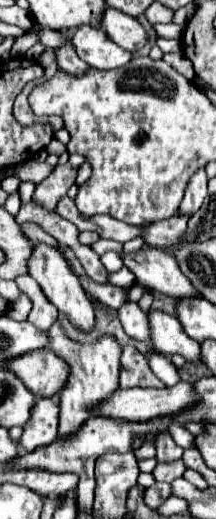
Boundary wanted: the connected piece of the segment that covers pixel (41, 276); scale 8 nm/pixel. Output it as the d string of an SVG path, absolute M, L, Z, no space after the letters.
M37 243L35 251L33 251L33 259L29 261L29 275L41 285L45 297L57 307L57 311L61 315L65 315L69 319L69 323L81 331L81 333L91 333L95 329L95 311L89 303L87 293L83 291L83 287L79 285L79 279L71 273L71 269L67 267L65 259L61 257L61 253L45 243Z

